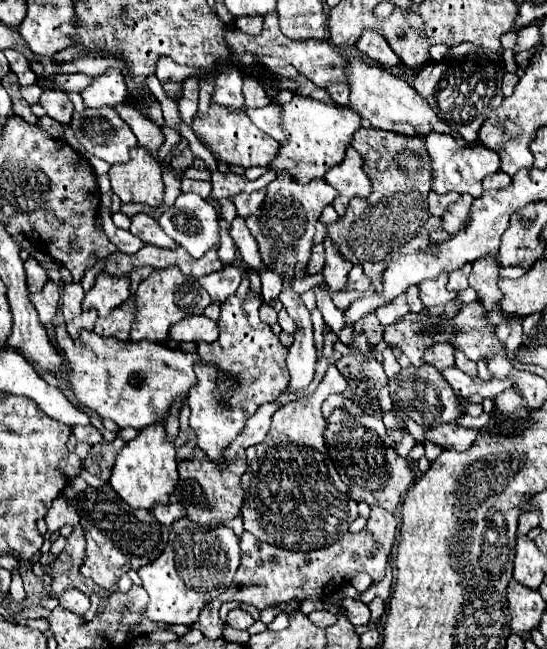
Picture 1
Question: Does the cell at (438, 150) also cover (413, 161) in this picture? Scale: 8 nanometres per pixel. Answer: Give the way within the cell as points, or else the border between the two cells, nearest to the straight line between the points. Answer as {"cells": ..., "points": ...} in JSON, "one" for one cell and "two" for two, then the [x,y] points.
{"cells":"two","points":[[426,135],[424,147],[427,149],[428,155],[430,156],[432,162],[432,171],[434,171],[432,177],[432,191]]}

